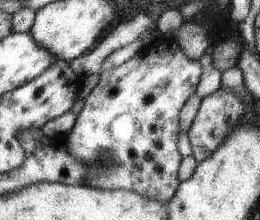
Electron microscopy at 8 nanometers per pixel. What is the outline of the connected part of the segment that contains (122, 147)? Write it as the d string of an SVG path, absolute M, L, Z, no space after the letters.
M157 38L151 44L141 47L135 56L117 68L102 70L101 78L86 97L73 128L64 136L68 151L86 166L84 184L100 189L125 189L168 203L179 186L179 110L195 92L201 72L201 63L188 57L183 52L181 42L175 38Z

